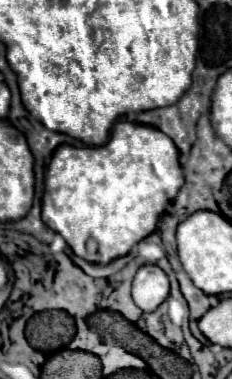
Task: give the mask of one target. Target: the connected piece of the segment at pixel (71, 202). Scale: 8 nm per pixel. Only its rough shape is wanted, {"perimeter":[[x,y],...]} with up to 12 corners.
{"perimeter":[[114,124],[56,148],[42,220],[108,264],[185,179],[172,138]]}

